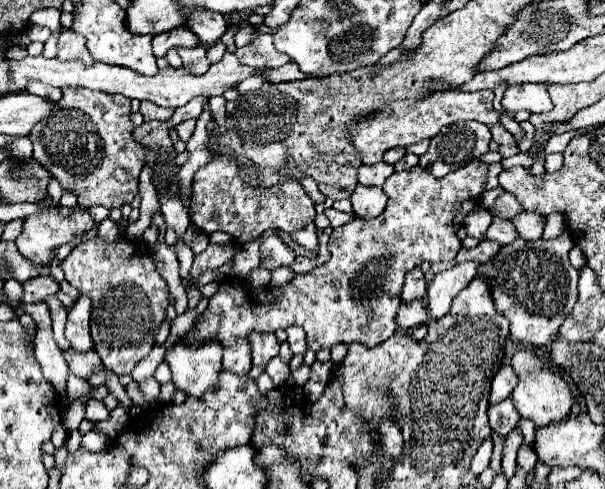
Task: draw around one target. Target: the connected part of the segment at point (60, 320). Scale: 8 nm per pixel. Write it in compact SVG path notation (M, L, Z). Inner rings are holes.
M50 296L50 298L47 298L46 303L50 309L54 340L56 344L58 344L60 350L68 350L68 342L66 342L64 334L66 306L64 306L56 296Z

